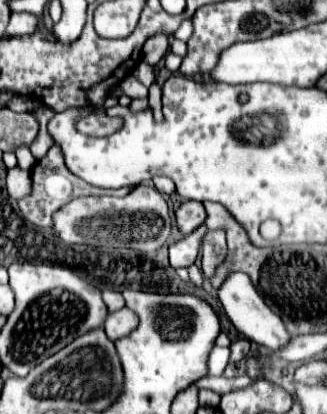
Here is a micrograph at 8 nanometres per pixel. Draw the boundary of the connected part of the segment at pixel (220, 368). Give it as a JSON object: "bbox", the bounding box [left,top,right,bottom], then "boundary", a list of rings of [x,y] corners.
{"bbox":[208,346,230,376],"boundary":[[[216,346],[208,358],[208,376],[222,376],[226,366],[228,366],[228,354],[230,348],[220,348]]]}

